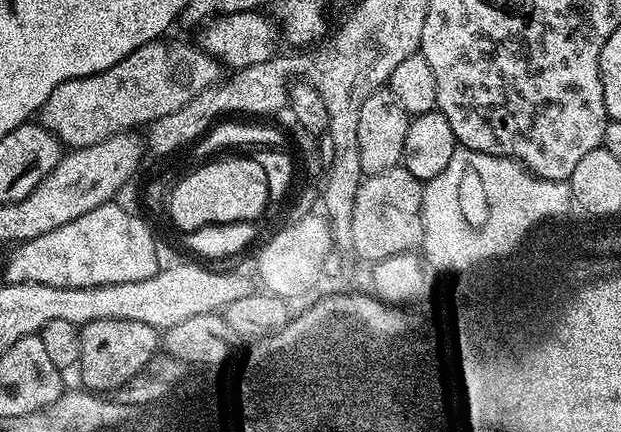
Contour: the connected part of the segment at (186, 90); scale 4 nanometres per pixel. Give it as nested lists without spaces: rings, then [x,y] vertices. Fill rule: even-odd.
[[[164,42],[142,45],[102,73],[62,81],[38,112],[40,126],[65,148],[89,147],[119,131],[140,129],[158,117],[166,117],[166,113],[182,109],[198,93],[221,82],[222,64],[213,55],[207,55],[193,44],[191,47],[188,43]]]

